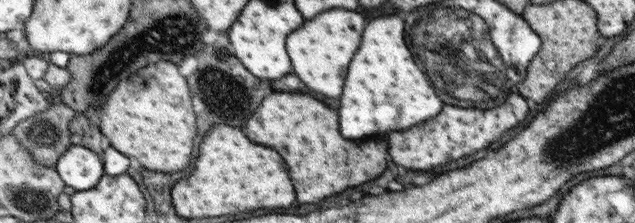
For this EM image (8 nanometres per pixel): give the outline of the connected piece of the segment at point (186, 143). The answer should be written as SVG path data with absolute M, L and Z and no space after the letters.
M157 62L121 80L119 86L109 94L101 110L99 124L101 132L109 136L109 142L115 150L127 156L135 156L147 170L177 172L191 162L197 134L195 112L191 106L189 86L185 78L179 76L179 68L173 62Z

